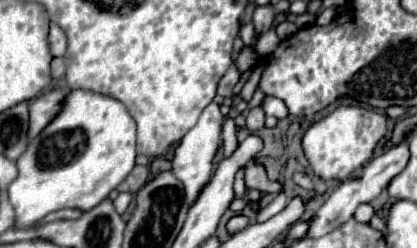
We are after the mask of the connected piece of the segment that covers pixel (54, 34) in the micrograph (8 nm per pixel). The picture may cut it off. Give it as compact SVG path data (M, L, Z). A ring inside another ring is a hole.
M51 24L49 30L49 44L51 44L51 54L53 56L65 56L67 52L67 36L57 24Z

